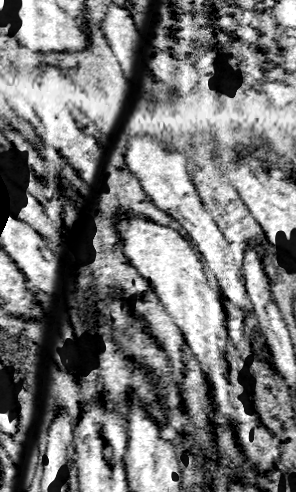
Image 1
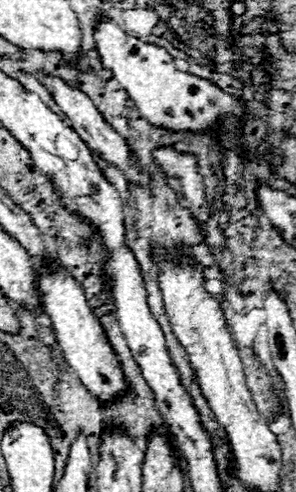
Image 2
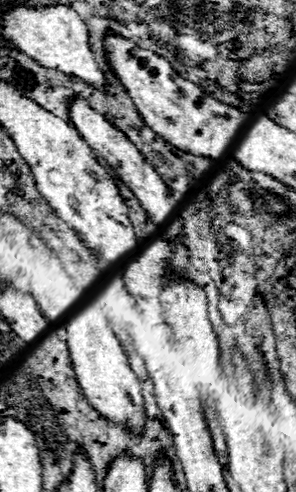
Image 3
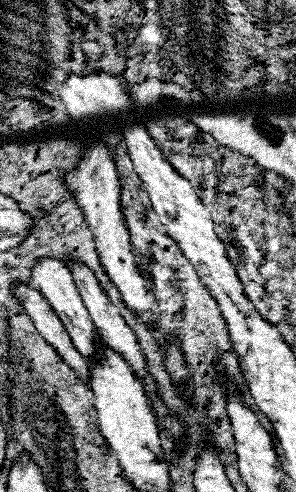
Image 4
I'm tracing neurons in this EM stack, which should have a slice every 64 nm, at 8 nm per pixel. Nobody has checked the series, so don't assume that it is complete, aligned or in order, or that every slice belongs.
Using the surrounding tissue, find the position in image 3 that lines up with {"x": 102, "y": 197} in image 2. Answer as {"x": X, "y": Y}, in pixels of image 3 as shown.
{"x": 102, "y": 199}

